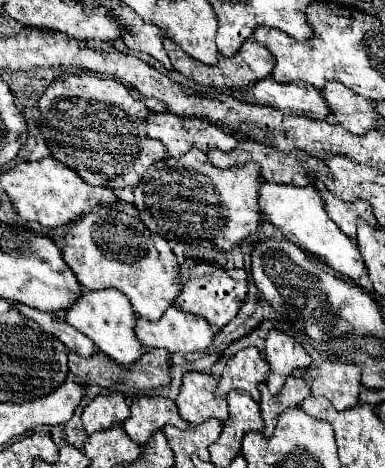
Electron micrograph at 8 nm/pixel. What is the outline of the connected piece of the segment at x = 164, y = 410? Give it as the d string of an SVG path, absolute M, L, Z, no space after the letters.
M134 397L130 405L130 419L122 425L124 431L136 441L144 445L150 435L154 435L164 425L174 425L178 429L188 429L190 423L178 415L176 403L164 397Z

